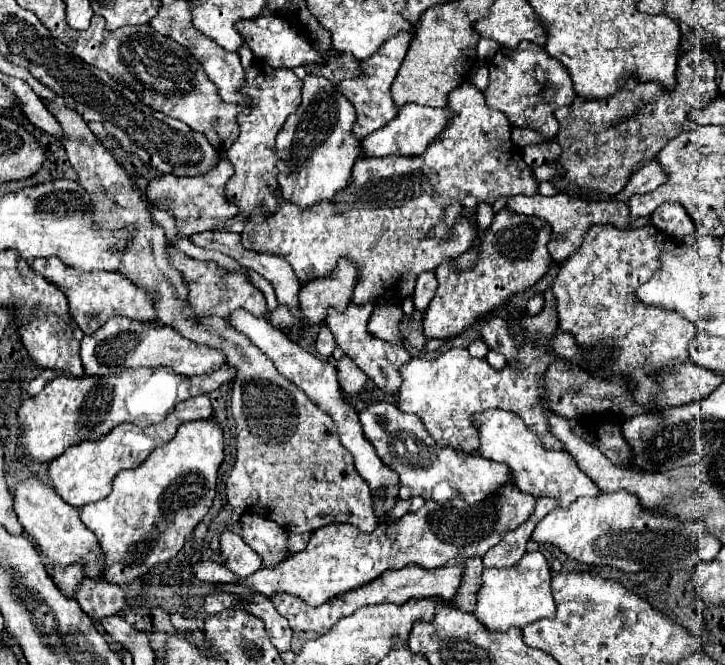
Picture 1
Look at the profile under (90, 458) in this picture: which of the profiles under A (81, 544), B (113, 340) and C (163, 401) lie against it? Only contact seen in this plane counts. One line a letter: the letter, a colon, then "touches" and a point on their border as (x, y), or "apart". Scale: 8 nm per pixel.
A: touches (63, 498)
B: apart
C: touches (126, 423)

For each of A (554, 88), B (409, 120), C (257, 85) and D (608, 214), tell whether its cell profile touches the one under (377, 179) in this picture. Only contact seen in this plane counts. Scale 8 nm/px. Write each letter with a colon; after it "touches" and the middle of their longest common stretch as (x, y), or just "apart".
A: touches (496, 109)
B: touches (417, 155)
C: touches (251, 215)
D: touches (524, 194)

